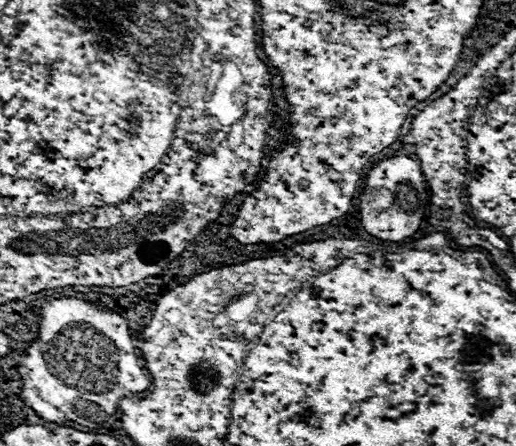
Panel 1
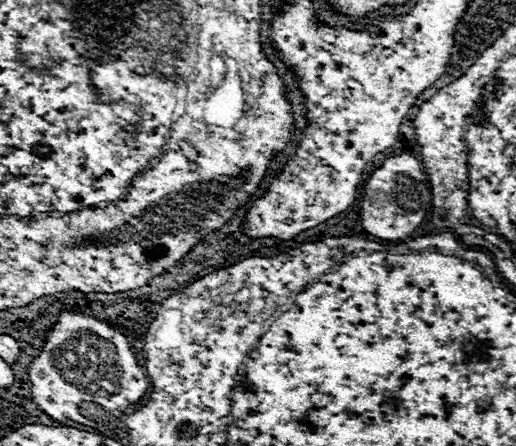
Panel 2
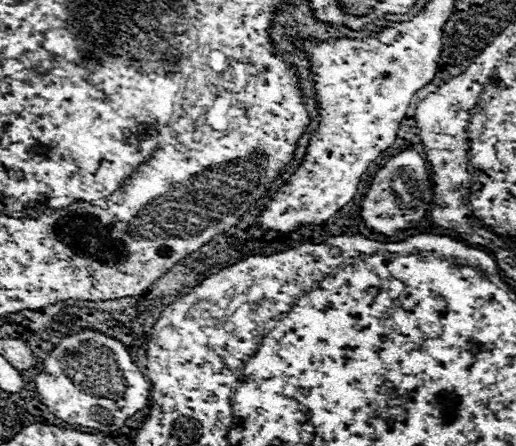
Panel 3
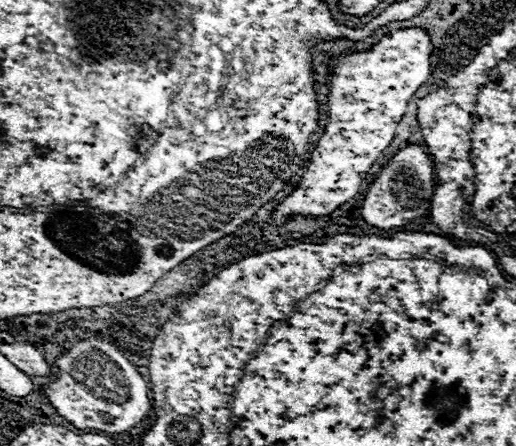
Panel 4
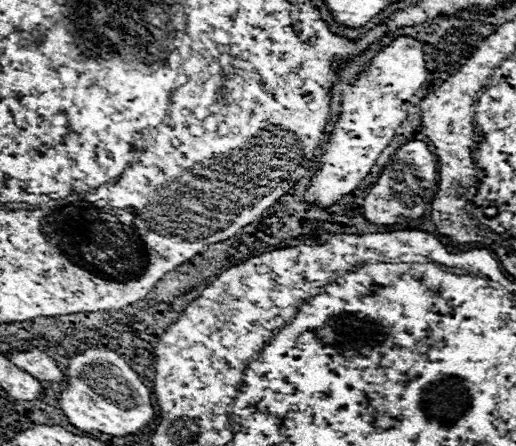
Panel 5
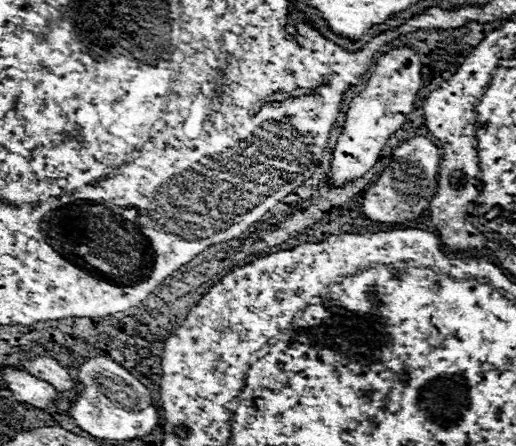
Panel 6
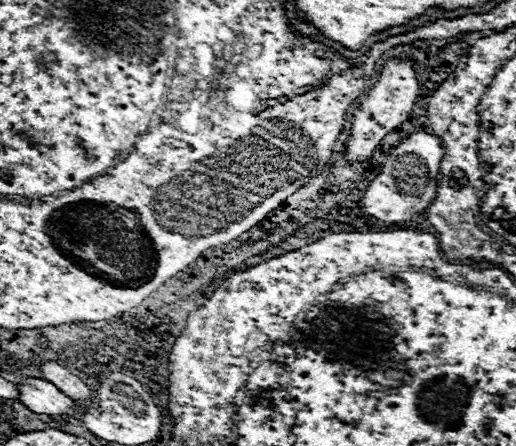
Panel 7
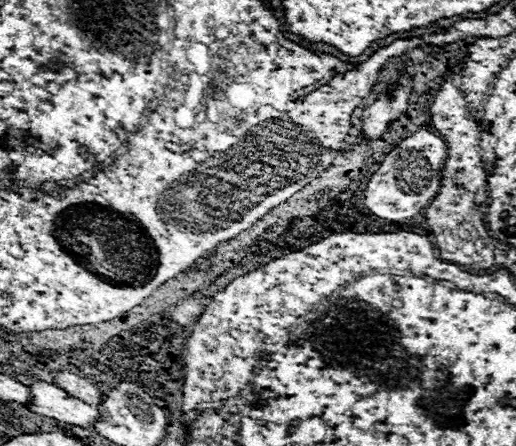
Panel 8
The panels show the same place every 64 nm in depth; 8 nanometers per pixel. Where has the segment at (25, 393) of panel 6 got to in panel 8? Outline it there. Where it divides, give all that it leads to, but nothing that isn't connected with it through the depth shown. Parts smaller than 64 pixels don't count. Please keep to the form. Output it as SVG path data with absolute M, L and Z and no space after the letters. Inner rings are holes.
M34 382L30 390L36 400L32 406L32 412L36 414L54 418L58 422L66 422L70 426L80 426L80 428L94 426L94 422L102 420L100 412L94 406L78 398L72 398L68 392L64 392L54 384Z

